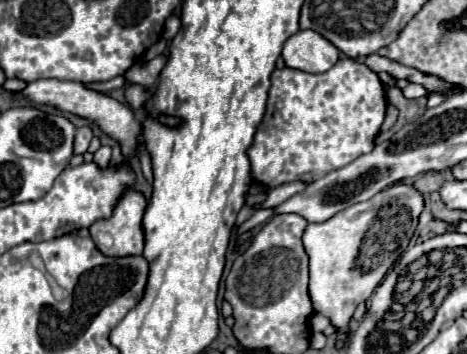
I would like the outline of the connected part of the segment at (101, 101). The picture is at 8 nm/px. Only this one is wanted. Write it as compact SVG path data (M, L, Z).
M35 80L31 84L27 84L27 88L21 92L23 96L27 96L29 100L33 102L39 102L39 104L53 104L65 112L73 112L73 114L79 114L83 118L91 118L95 120L103 132L107 132L109 136L117 138L121 142L121 148L123 148L123 156L133 156L135 154L135 148L137 148L137 142L139 142L139 136L141 136L141 122L135 120L131 108L127 108L125 104L109 98L109 96L103 96L99 92L93 92L93 90L87 90L81 86L81 82L71 82L71 80Z

